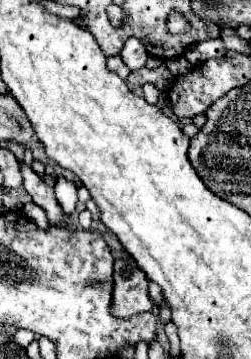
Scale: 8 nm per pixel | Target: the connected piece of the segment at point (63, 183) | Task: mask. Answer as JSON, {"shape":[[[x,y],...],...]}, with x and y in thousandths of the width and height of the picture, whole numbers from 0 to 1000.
{"shape":[[[227,496],[219,513],[219,546],[251,579],[259,596],[291,596],[299,591],[299,568],[307,568],[307,518],[259,496]]]}

